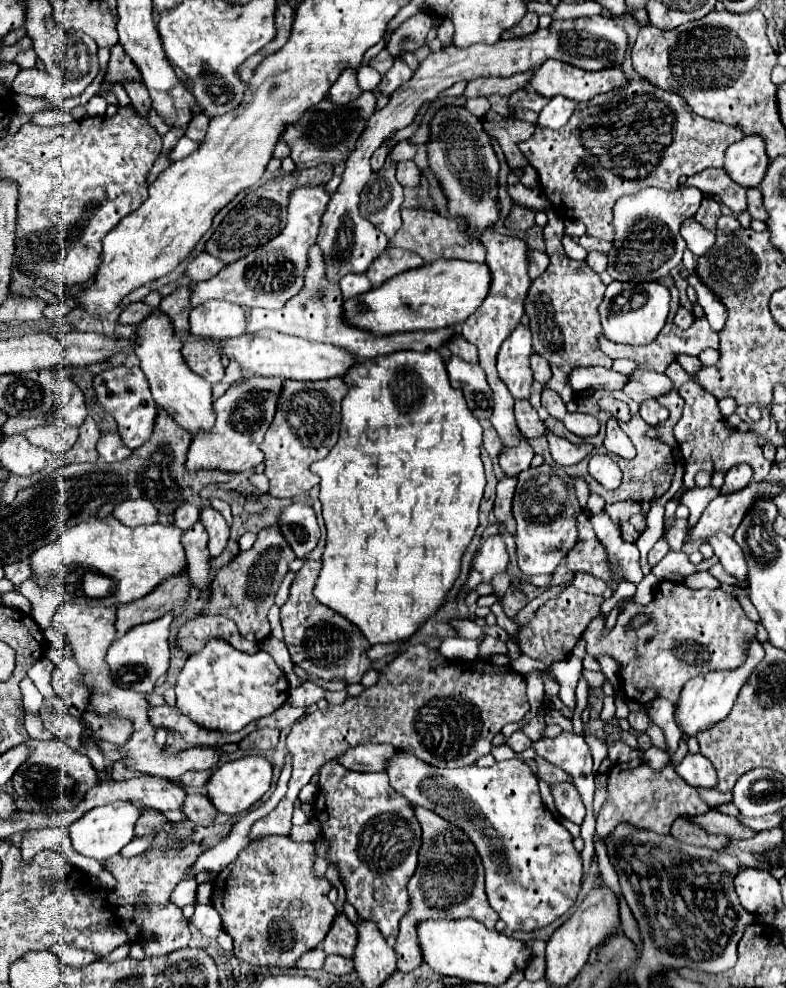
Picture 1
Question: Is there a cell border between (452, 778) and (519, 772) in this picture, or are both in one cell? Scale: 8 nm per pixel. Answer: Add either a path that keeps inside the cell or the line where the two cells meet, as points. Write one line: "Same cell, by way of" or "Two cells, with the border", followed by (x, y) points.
Same cell, by way of (488, 794)

